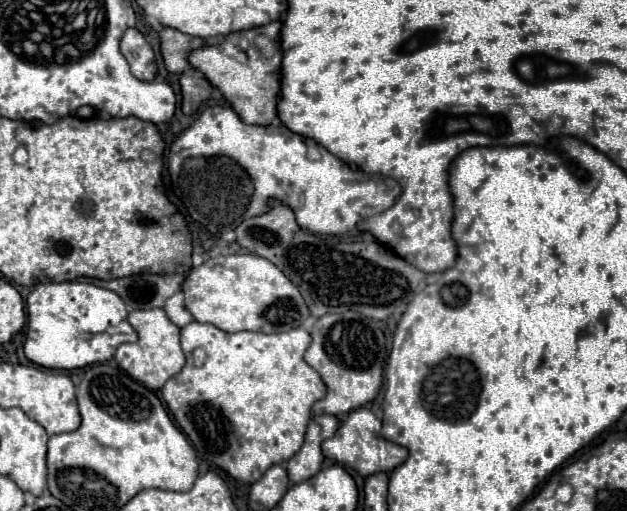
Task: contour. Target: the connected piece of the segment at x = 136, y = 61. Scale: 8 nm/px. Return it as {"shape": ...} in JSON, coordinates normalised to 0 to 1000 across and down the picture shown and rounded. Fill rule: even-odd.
{"shape":[[[217,55],[201,59],[201,67],[195,70],[195,106],[207,121],[207,137],[220,157],[230,157],[230,160],[246,157],[252,129],[249,129],[246,98],[233,82],[226,63],[220,63]]]}

